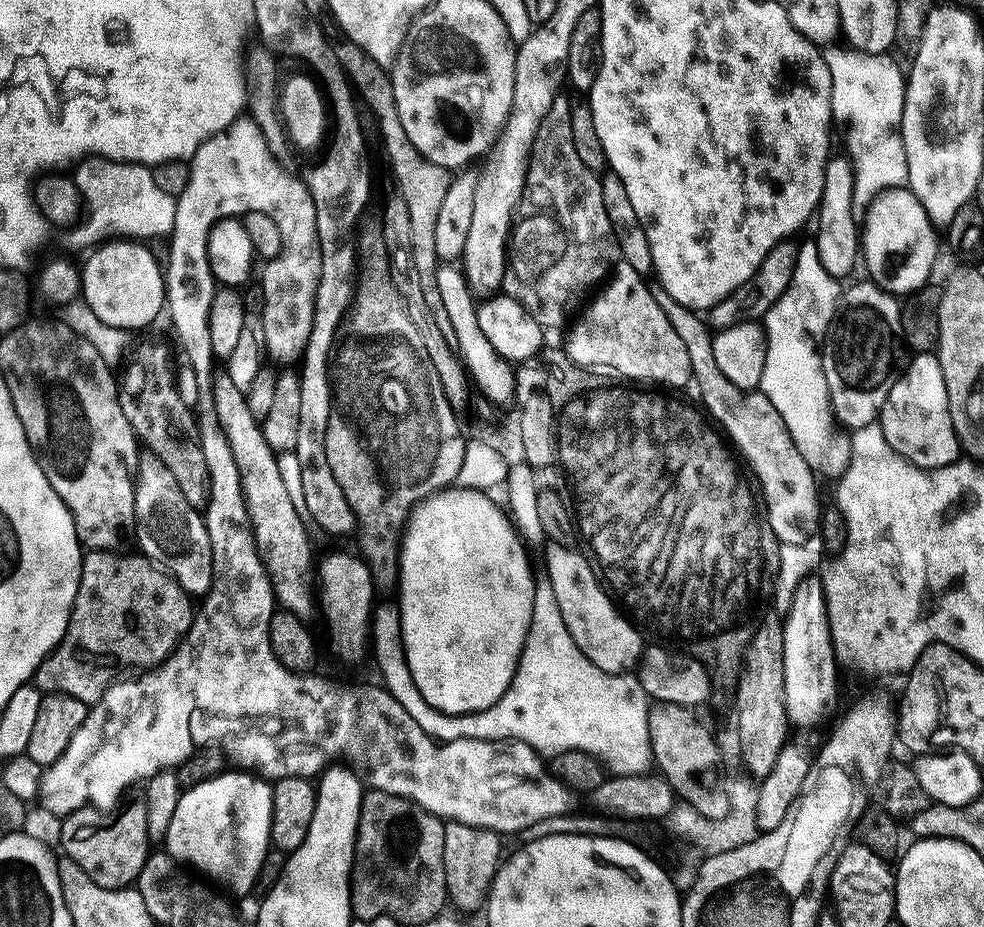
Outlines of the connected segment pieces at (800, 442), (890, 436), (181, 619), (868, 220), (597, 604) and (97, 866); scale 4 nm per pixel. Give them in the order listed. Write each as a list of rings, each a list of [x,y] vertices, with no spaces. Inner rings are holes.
[[[812,242],[800,244],[796,260],[804,260],[804,264],[794,266],[790,286],[762,320],[768,349],[759,391],[770,398],[774,410],[784,416],[794,438],[794,446],[798,446],[798,454],[802,454],[807,463],[821,460],[827,465],[830,460],[828,451],[832,448],[834,411],[832,394],[824,373],[822,345],[838,311],[842,288],[836,285],[839,284],[837,277],[826,274],[818,258],[818,250],[812,252]],[[808,260],[812,260],[812,264],[808,264]]]
[[[916,354],[907,361],[880,408],[878,423],[892,449],[920,468],[935,470],[961,459],[959,438],[948,409],[942,366],[936,354]]]
[[[92,550],[83,557],[80,566],[80,585],[76,591],[76,597],[72,603],[72,613],[68,619],[68,628],[64,632],[60,643],[44,657],[42,663],[36,668],[34,683],[41,693],[47,694],[50,692],[61,692],[62,694],[70,694],[74,698],[78,698],[83,704],[93,705],[97,700],[104,697],[105,688],[109,687],[110,679],[108,680],[107,672],[112,672],[116,668],[116,664],[112,659],[116,659],[120,664],[144,664],[140,666],[155,666],[165,660],[172,652],[172,649],[183,640],[188,632],[189,626],[192,625],[194,619],[194,604],[190,599],[189,593],[184,591],[182,585],[177,580],[172,579],[163,567],[157,566],[153,561],[145,558],[143,555],[135,554],[136,556],[119,556],[121,553],[116,550]]]
[[[907,187],[886,188],[875,193],[872,205],[868,208],[864,220],[862,216],[862,260],[868,263],[868,272],[873,281],[885,292],[893,294],[911,294],[929,283],[932,267],[936,264],[937,229],[930,222],[922,202]]]
[[[552,542],[542,553],[542,564],[550,574],[554,598],[558,598],[558,610],[562,610],[562,622],[566,622],[566,630],[570,630],[570,638],[574,638],[578,650],[582,650],[594,666],[607,672],[623,673],[623,668],[631,660],[633,663],[642,651],[641,633],[614,603],[589,557],[583,551],[575,552],[570,547],[567,543]]]
[[[143,806],[123,808],[115,813],[116,817],[96,810],[72,812],[63,817],[61,823],[64,824],[60,828],[63,855],[74,861],[90,880],[103,888],[127,888],[135,885],[144,861],[150,856],[146,810]]]

